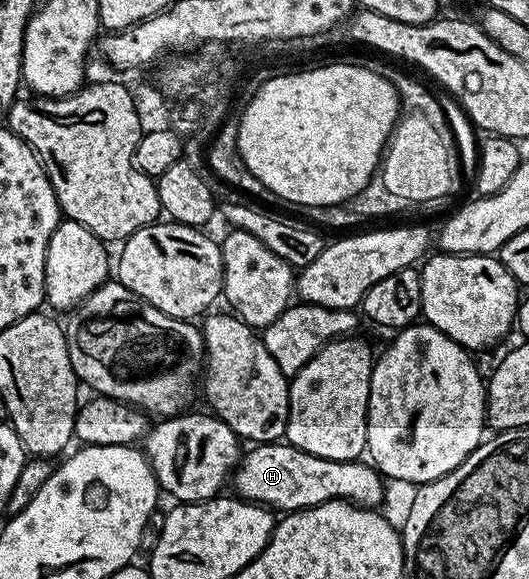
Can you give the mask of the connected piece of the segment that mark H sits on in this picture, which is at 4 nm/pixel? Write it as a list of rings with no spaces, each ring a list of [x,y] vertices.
[[[288,441],[259,443],[244,452],[231,475],[238,496],[260,503],[277,513],[305,511],[333,499],[344,499],[358,507],[377,509],[387,498],[386,480],[376,467],[365,461],[331,461],[292,447]]]

